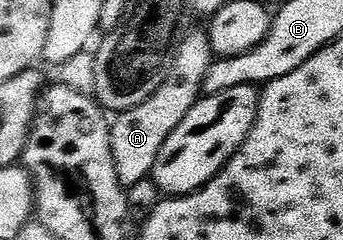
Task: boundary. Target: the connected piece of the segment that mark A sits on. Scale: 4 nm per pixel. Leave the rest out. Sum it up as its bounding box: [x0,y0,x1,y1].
[110,34,215,185]

